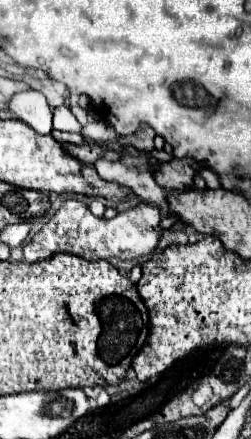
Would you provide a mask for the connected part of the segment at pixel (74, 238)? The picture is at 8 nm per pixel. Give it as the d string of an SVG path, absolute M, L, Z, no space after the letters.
M69 199L63 203L63 207L57 211L55 217L49 219L47 225L41 227L39 233L33 235L33 239L23 247L23 257L27 263L45 261L57 253L69 253L83 257L87 261L99 261L99 259L139 259L147 257L159 243L161 237L161 213L155 205L139 203L137 207L117 213L113 219L95 217L89 207L83 201Z

